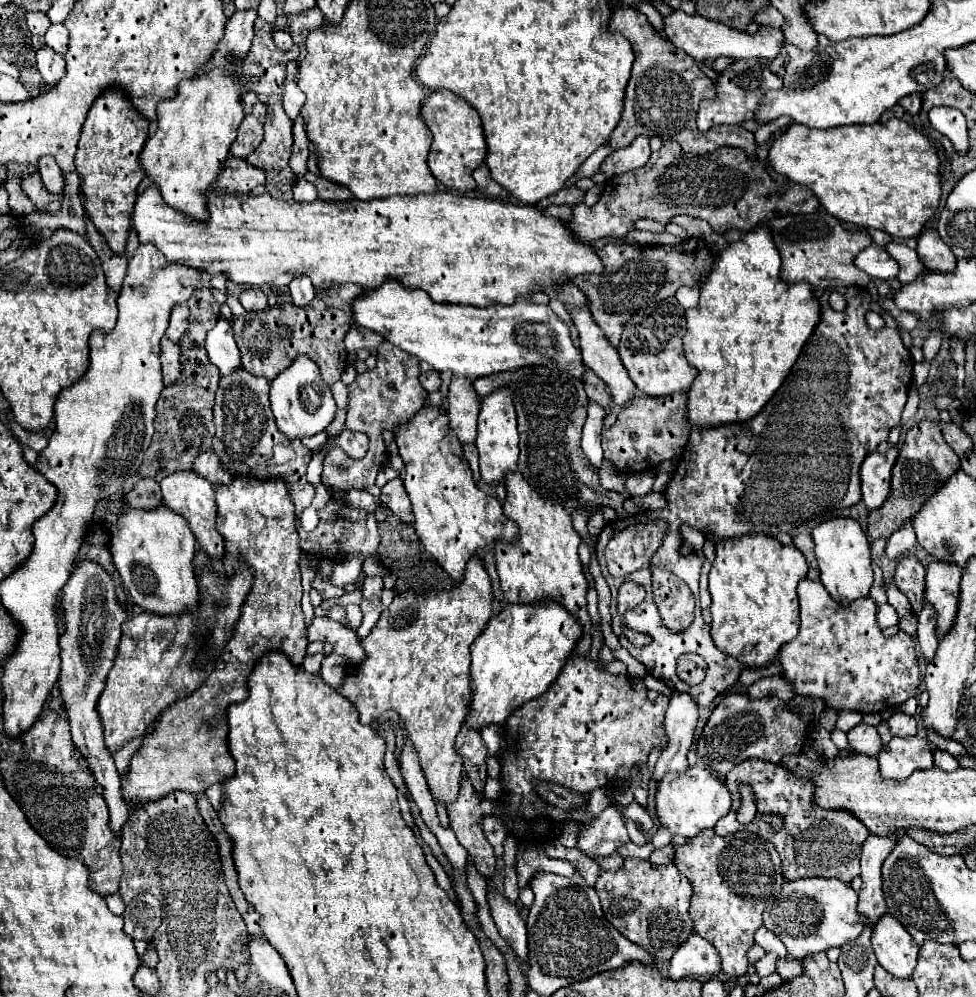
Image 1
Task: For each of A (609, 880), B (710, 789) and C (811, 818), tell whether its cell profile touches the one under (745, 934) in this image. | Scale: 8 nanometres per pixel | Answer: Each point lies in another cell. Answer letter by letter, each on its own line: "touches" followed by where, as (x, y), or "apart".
A: touches (690, 894)
B: touches (700, 832)
C: touches (760, 837)

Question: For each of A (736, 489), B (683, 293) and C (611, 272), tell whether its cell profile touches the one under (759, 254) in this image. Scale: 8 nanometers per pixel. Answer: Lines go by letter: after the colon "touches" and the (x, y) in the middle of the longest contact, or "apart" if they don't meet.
A: touches (778, 386)
B: touches (699, 293)
C: touches (713, 264)

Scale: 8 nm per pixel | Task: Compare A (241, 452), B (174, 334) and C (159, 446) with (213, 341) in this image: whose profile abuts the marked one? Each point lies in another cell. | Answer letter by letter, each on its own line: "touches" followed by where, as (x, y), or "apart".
A: touches (231, 372)
B: apart
C: touches (206, 350)

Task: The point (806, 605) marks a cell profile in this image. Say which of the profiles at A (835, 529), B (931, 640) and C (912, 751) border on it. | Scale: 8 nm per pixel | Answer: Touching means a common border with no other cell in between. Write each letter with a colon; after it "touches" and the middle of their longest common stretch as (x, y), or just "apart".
A: touches (835, 599)
B: touches (916, 646)
C: apart

